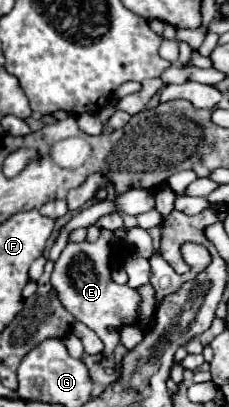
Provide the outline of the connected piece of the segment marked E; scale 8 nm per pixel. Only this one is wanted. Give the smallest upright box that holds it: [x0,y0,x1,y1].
[50,229,140,355]

